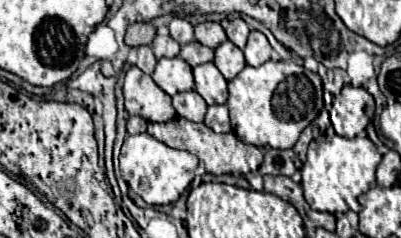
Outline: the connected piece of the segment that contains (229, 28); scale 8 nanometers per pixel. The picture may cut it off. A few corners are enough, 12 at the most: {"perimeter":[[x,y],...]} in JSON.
{"perimeter":[[242,18],[228,20],[226,36],[238,48],[246,46],[248,26]]}

